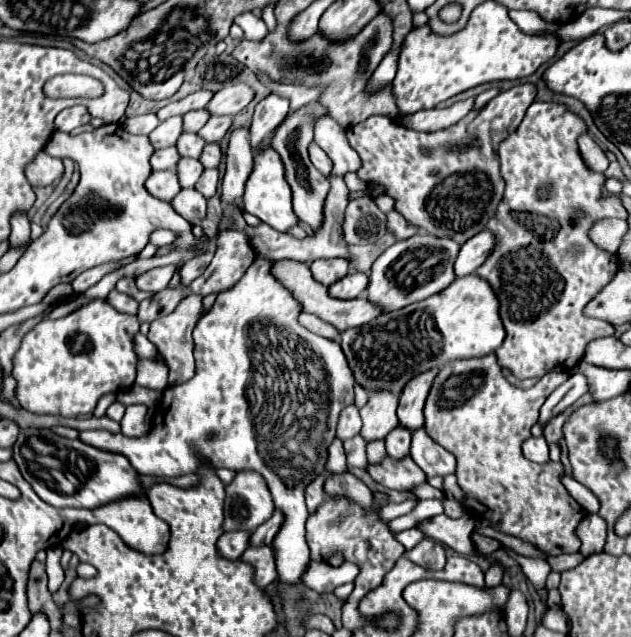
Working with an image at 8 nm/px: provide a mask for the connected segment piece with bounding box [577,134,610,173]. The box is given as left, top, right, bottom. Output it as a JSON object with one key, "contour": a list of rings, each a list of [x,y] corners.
{"contour":[[[588,134],[581,135],[577,141],[580,154],[587,167],[592,171],[603,173],[610,163],[605,151]]]}

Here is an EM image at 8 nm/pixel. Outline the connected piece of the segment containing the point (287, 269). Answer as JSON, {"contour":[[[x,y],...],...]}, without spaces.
{"contour":[[[282,259],[282,261],[274,261],[274,275],[294,293],[294,297],[300,301],[300,305],[304,307],[306,313],[312,313],[328,323],[332,323],[336,329],[340,331],[346,331],[346,329],[354,329],[354,327],[362,327],[366,323],[370,323],[374,317],[378,315],[384,315],[382,307],[370,303],[366,299],[366,295],[360,295],[356,299],[350,299],[350,301],[342,301],[342,299],[334,299],[328,295],[328,289],[318,283],[312,275],[310,275],[310,269],[308,265],[300,263],[300,261],[294,261],[294,259]]]}

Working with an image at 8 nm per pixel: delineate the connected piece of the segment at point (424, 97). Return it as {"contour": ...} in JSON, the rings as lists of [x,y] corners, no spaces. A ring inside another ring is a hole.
{"contour":[[[486,1],[472,11],[468,25],[454,35],[448,35],[448,37],[436,35],[428,25],[416,27],[406,35],[404,47],[402,47],[402,53],[398,59],[398,73],[392,81],[396,103],[398,103],[402,113],[416,113],[422,109],[434,109],[438,103],[442,103],[442,101],[446,101],[446,99],[450,99],[450,97],[466,91],[466,89],[478,87],[482,83],[514,81],[514,79],[528,77],[542,63],[550,61],[556,55],[558,45],[560,45],[560,41],[550,33],[542,33],[542,35],[522,33],[514,25],[514,21],[508,17],[506,7],[498,5],[496,1]]]}

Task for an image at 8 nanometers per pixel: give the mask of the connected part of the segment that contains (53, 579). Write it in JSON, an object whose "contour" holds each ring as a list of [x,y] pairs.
{"contour":[[[62,545],[47,549],[45,570],[48,576],[48,590],[51,594],[54,594],[64,581],[64,570],[60,564],[63,551]]]}

